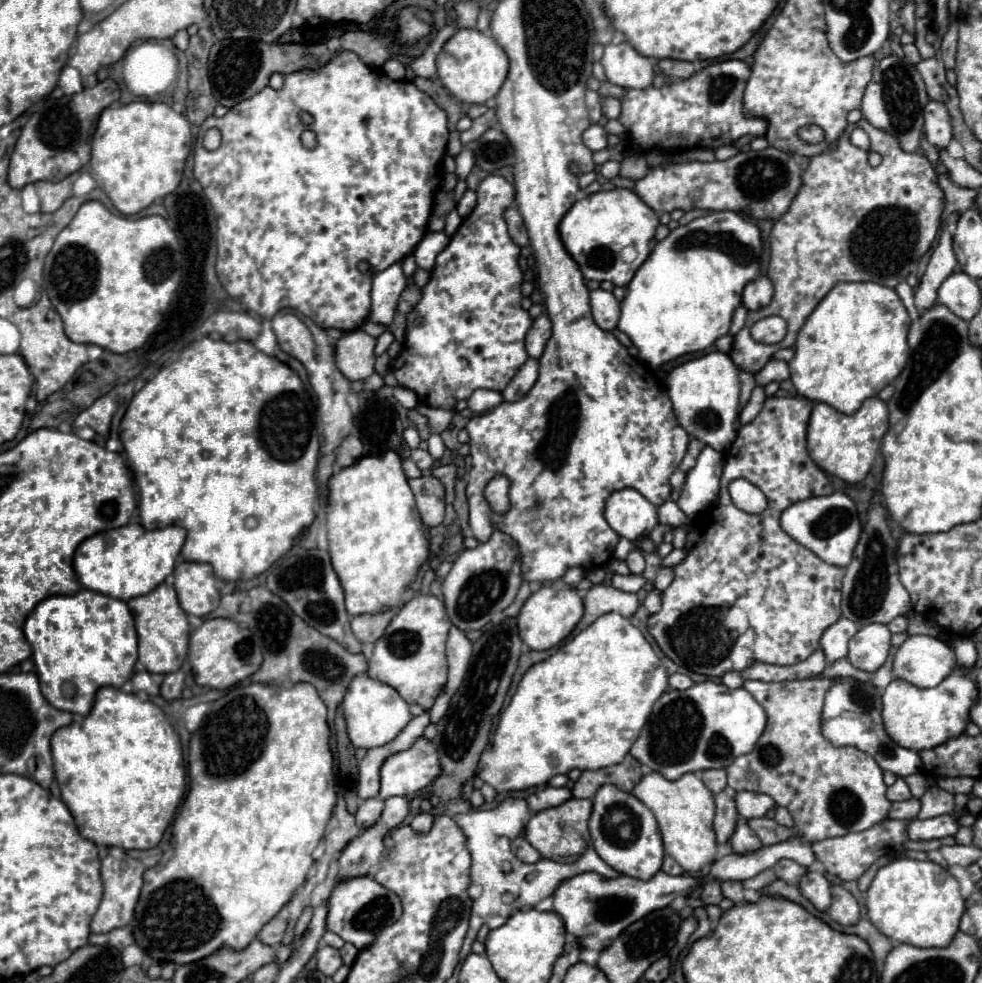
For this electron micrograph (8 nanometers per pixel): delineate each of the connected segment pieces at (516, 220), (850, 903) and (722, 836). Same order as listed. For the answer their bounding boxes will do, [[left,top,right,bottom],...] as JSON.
[[505,206,529,246],[827,886,859,926],[713,792,737,844]]

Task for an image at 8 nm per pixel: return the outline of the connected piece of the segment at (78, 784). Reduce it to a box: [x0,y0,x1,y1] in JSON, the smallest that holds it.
[51,686,185,850]

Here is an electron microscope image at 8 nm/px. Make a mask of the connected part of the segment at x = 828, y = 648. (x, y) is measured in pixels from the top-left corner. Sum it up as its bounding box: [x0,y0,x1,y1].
[821,618,857,662]

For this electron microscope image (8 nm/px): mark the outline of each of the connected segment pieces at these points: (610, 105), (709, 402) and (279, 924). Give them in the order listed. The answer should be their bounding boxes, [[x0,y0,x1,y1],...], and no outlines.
[[603,98,621,118],[665,350,755,450],[259,916,287,948]]

